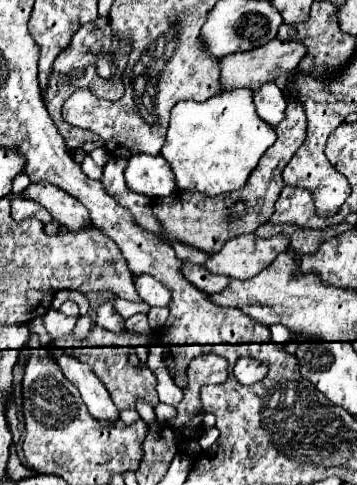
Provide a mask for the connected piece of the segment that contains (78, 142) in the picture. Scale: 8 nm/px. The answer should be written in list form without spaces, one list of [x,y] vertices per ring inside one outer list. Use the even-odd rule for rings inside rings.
[[[97,18],[95,22],[89,22],[89,24],[83,24],[77,34],[73,36],[71,44],[55,58],[53,62],[53,70],[51,70],[51,76],[49,76],[49,84],[47,84],[47,92],[43,94],[43,102],[49,110],[49,116],[53,118],[57,130],[61,132],[61,136],[65,138],[65,144],[69,150],[75,150],[75,148],[83,148],[85,144],[89,142],[97,142],[99,136],[93,134],[91,130],[81,130],[81,128],[75,128],[71,124],[67,124],[61,116],[61,106],[63,106],[63,100],[67,100],[75,90],[79,88],[87,88],[91,90],[95,96],[99,98],[109,98],[109,100],[117,100],[119,96],[123,96],[123,82],[122,75],[127,60],[131,52],[130,40],[126,40],[126,45],[123,40],[115,38],[113,32],[111,32],[111,26],[109,26],[109,20],[105,18]],[[101,54],[108,54],[114,56],[116,59],[117,72],[111,80],[103,80],[99,74],[97,74],[97,58]]]

